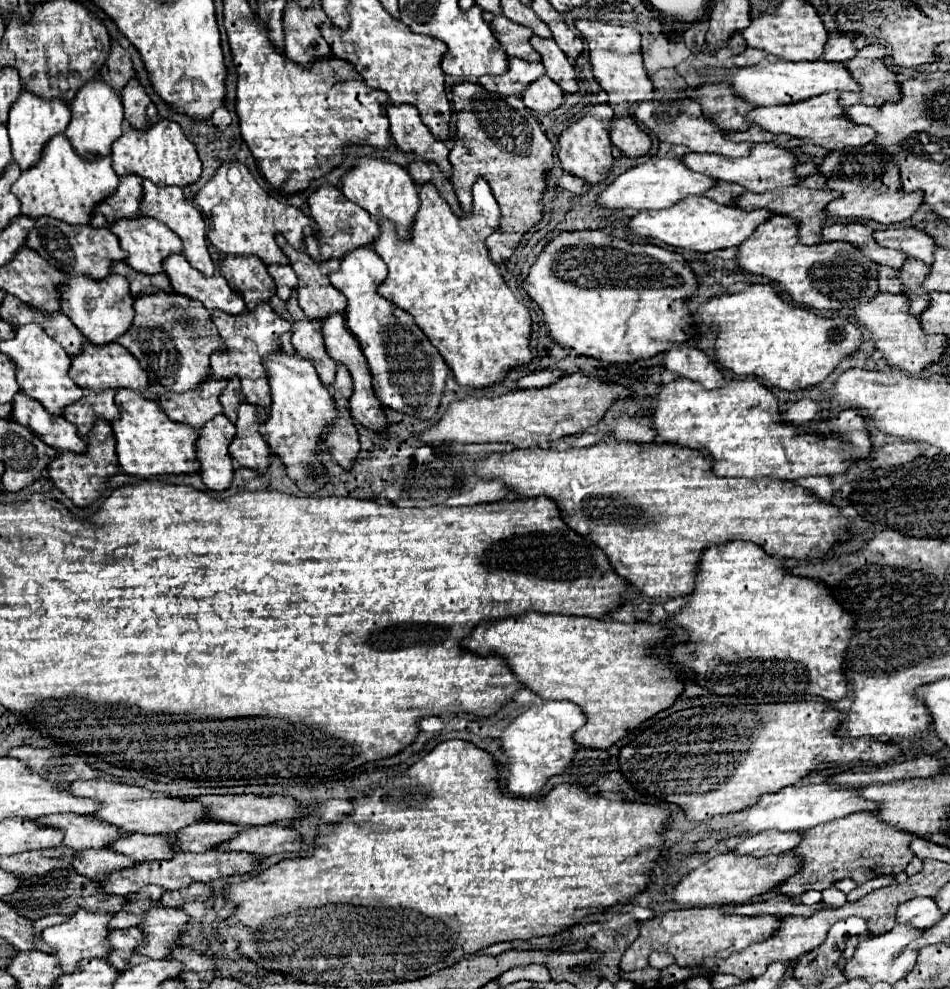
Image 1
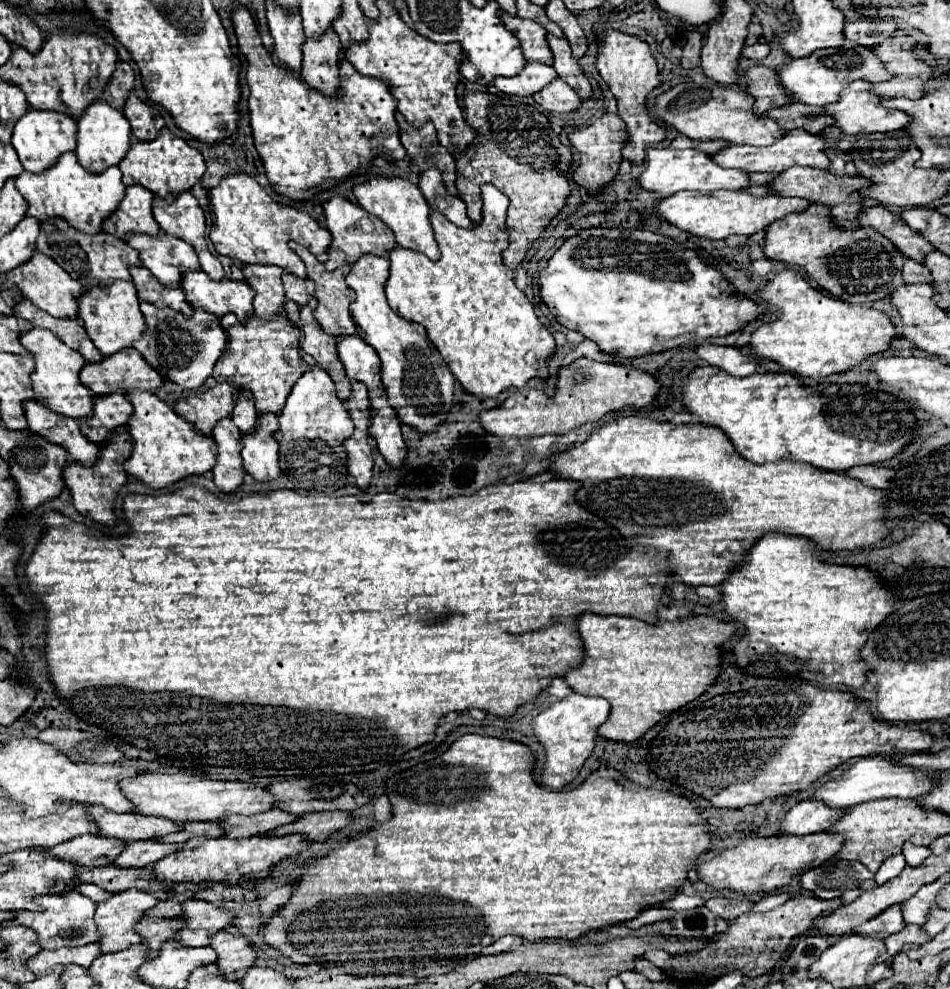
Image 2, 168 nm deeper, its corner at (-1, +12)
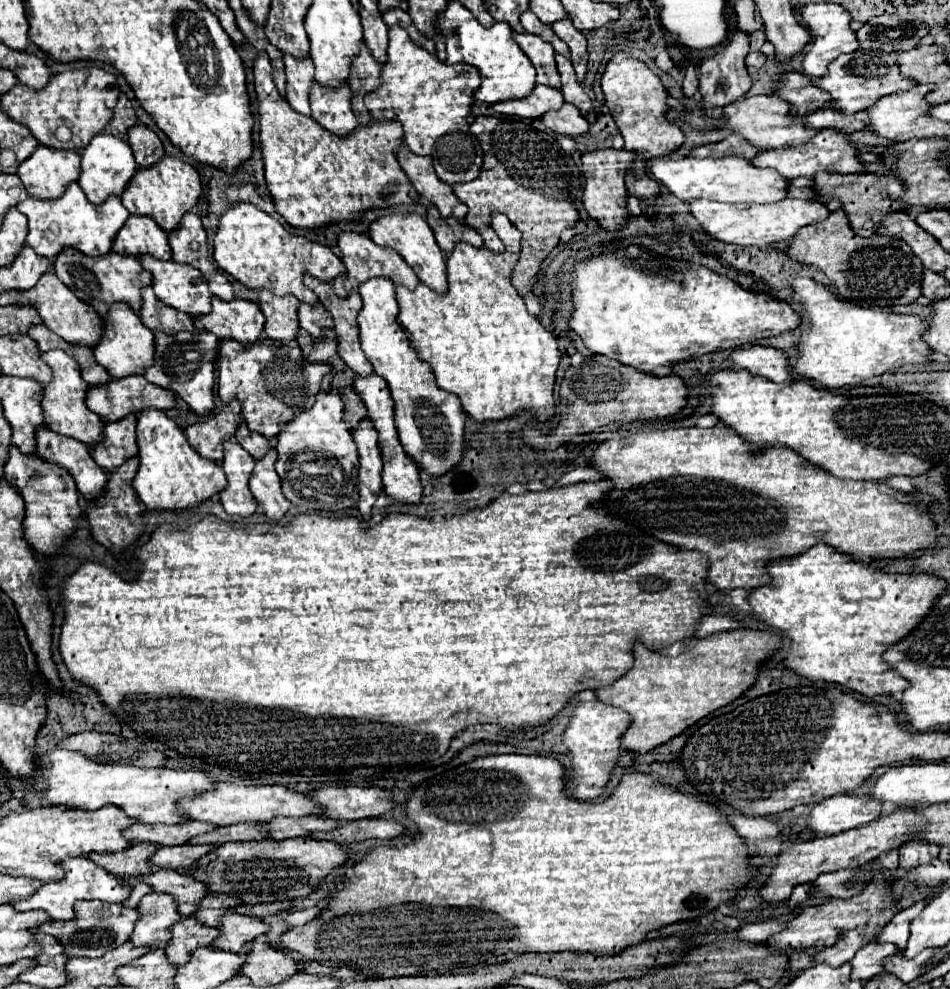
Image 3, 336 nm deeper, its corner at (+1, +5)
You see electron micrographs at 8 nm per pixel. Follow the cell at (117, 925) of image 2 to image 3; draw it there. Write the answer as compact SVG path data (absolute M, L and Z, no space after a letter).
M146 894L140 904L142 918L136 922L130 942L136 946L170 940L170 928L180 920L176 900L170 894Z

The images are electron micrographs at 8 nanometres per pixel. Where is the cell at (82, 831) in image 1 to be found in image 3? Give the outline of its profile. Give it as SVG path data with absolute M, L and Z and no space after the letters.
M184 822L184 824L134 824L130 830L126 830L126 838L132 842L156 842L160 846L176 846L176 844L186 844L190 838L202 834L202 832L212 832L216 826L208 822Z

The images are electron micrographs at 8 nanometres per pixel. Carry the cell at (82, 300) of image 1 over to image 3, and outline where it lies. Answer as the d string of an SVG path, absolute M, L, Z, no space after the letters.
M114 304L104 320L104 334L98 346L94 346L96 360L108 370L112 378L126 378L132 374L142 376L146 368L154 364L154 334L140 322L138 314L126 304Z

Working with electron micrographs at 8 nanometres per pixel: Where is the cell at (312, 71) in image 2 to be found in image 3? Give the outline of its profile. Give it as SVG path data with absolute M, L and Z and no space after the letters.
M314 82L312 94L310 94L312 118L324 130L338 134L340 138L346 138L358 126L350 100L352 100L352 94L350 94L348 86L340 86L336 90L326 90L326 88L318 86L318 82Z

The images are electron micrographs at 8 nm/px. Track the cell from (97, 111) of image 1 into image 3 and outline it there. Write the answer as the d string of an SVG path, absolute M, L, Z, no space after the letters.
M102 132L102 134L94 136L90 146L86 150L82 150L80 156L82 156L82 174L80 174L78 184L92 204L102 204L110 196L122 196L128 182L132 180L132 176L138 170L128 142L116 138L108 132Z

